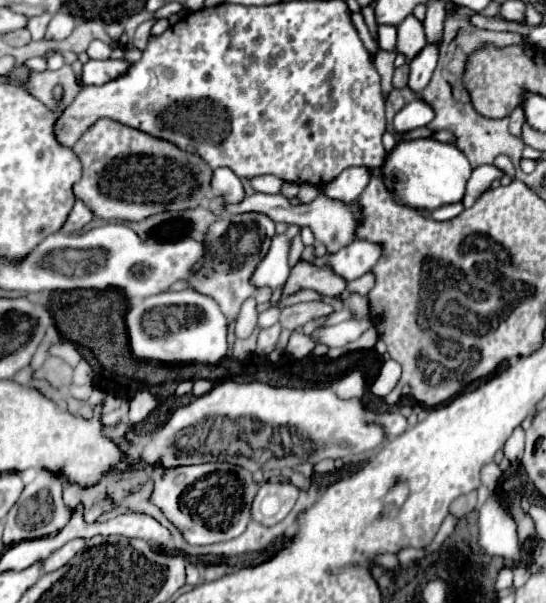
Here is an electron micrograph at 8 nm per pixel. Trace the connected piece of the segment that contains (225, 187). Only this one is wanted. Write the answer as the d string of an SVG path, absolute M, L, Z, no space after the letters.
M227 167L213 171L211 191L213 191L213 195L221 195L227 203L239 203L245 197L241 179L235 177L235 173L231 173L231 169L227 169Z

